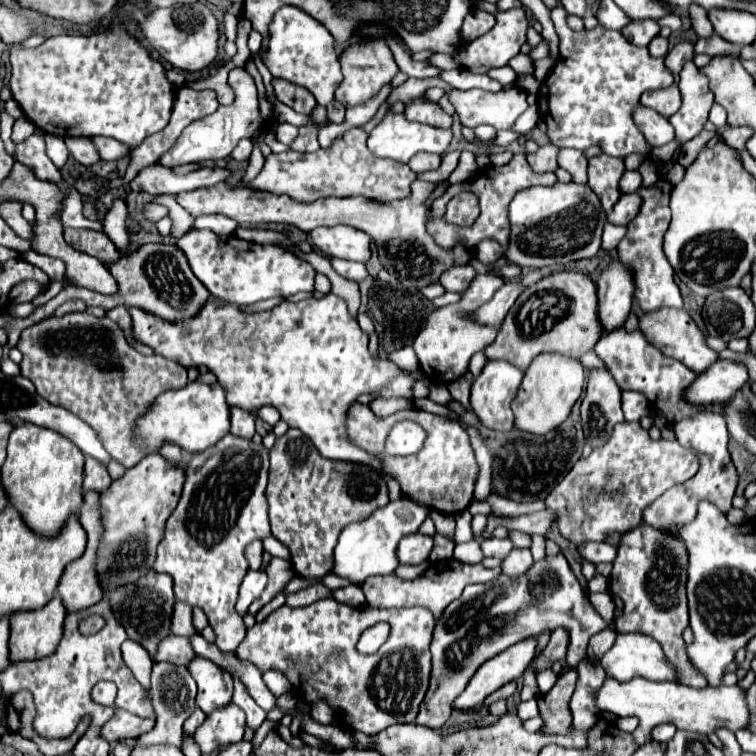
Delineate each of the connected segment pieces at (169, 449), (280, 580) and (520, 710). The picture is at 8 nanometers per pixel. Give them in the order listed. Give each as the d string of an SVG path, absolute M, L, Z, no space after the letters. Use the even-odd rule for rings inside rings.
M171 444L163 446L161 456L163 456L169 464L173 464L173 466L181 466L181 464L183 464L183 452L181 452L179 446L171 446Z
M271 558L269 566L265 568L267 576L269 576L269 584L267 588L263 590L263 594L249 606L249 612L255 616L267 602L271 602L279 592L285 590L285 586L289 584L289 580L295 576L291 564L283 558Z
M529 700L529 702L521 702L517 706L517 714L521 720L529 720L529 718L535 718L537 716L537 702L535 700Z

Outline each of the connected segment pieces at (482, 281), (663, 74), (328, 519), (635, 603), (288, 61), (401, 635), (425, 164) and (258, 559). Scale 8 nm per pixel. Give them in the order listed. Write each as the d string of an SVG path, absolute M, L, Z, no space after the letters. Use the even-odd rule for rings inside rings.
M495 272L477 274L475 282L471 282L469 290L463 292L461 302L437 308L435 312L429 314L425 328L413 340L413 350L415 350L417 358L419 358L419 366L421 366L425 378L429 382L433 382L433 384L449 384L449 382L453 382L455 378L459 378L461 374L467 372L471 356L475 352L483 350L485 346L489 346L495 340L497 326L481 326L481 324L469 320L467 314L477 310L483 302L491 300L493 294L503 284L505 284L505 280L501 276L497 276Z
M563 4L551 10L551 18L561 38L561 52L537 92L539 114L547 124L551 142L579 150L601 146L609 156L649 152L651 146L635 126L631 110L643 92L673 84L673 74L667 72L663 58L651 58L645 46L627 42L619 30L603 30L603 26L581 32L571 30Z
M289 428L283 436L277 438L275 446L271 448L271 470L269 470L269 484L267 484L267 500L269 500L269 516L271 516L271 532L277 540L289 546L293 568L303 578L321 578L331 572L333 568L333 548L341 530L349 522L359 522L371 516L377 508L387 506L387 484L385 478L373 472L367 466L327 460L319 456L315 446L301 434L297 428Z
M637 526L631 534L623 534L619 542L619 552L615 558L615 574L611 572L609 592L615 602L615 624L617 632L641 632L655 638L669 662L679 670L679 682L691 688L705 688L707 678L691 666L685 652L685 642L681 638L683 630L689 626L687 614L687 548L681 538L667 536L653 526Z
M281 6L275 12L269 28L269 46L267 50L259 50L259 58L275 78L285 78L307 88L315 96L317 104L323 106L333 102L335 84L343 78L331 32L297 6Z
M331 598L313 602L305 608L289 608L281 606L275 612L267 616L267 620L257 622L253 628L247 630L245 640L239 644L237 654L241 660L253 662L261 672L265 670L281 670L289 682L293 684L293 690L309 704L325 698L331 708L339 710L343 714L343 720L349 728L365 732L365 734L377 734L379 730L385 730L393 724L409 724L415 722L419 704L425 698L429 676L431 676L431 636L435 628L435 618L427 608L401 608L401 610L379 610L379 608L353 608L347 604L339 604ZM377 622L389 624L389 638L387 642L371 656L363 656L355 650L355 644L363 630L375 626Z
M417 154L415 158L411 158L409 166L415 172L425 172L425 170L435 170L441 164L441 156L439 154Z
M255 540L245 549L245 558L249 560L250 568L258 570L262 565L263 542Z

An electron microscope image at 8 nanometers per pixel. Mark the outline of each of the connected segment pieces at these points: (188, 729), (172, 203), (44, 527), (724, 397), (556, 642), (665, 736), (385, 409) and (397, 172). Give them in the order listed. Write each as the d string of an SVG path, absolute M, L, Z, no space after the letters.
M197 708L197 710L187 718L187 722L185 722L185 726L183 726L185 734L193 736L193 732L203 724L203 720L205 720L205 714L203 714L203 710L199 710L199 708Z
M159 196L155 202L169 208L169 216L171 216L171 220L173 220L173 236L175 236L175 238L181 238L183 234L189 232L189 228L193 226L193 218L187 214L187 210L183 210L183 208L177 204L175 196Z
M35 424L15 426L9 438L9 446L7 446L7 460L3 464L1 484L7 490L9 504L21 514L29 530L33 530L41 538L55 538L55 534L59 534L59 530L67 524L67 518L71 518L71 514L79 516L79 506L83 506L83 486L81 486L83 484L83 462L85 462L85 456L81 454L81 450L65 436L53 430L35 426Z
M719 360L713 362L703 374L697 374L697 382L687 386L687 402L695 402L695 406L709 406L713 402L727 402L733 394L749 380L747 368L733 360Z
M555 628L551 632L551 640L549 640L547 648L543 650L543 654L535 662L535 670L539 672L543 668L551 668L553 662L557 662L557 660L565 660L567 646L569 646L569 634L567 634L567 630Z
M663 724L663 726L657 726L655 730L651 730L651 738L655 742L667 742L673 734L675 734L675 728L671 724Z
M379 398L371 402L371 410L377 416L389 416L397 410L409 410L409 408L415 408L411 398Z
M351 128L337 136L329 148L319 148L313 154L301 154L293 150L269 154L259 176L249 182L249 188L273 194L289 194L299 202L313 202L323 196L365 196L377 202L391 202L409 196L409 186L417 174L407 164L377 158L369 152L365 140L367 134L361 128Z

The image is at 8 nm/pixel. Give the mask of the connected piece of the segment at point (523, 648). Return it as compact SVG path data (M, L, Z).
M527 638L519 644L513 644L505 652L497 654L495 658L487 660L483 666L479 666L479 670L473 674L473 678L469 680L463 694L459 694L459 698L455 698L453 708L463 710L463 712L475 710L483 704L483 700L489 694L499 690L503 684L519 678L525 672L527 664L533 660L535 646L537 646L537 640Z

